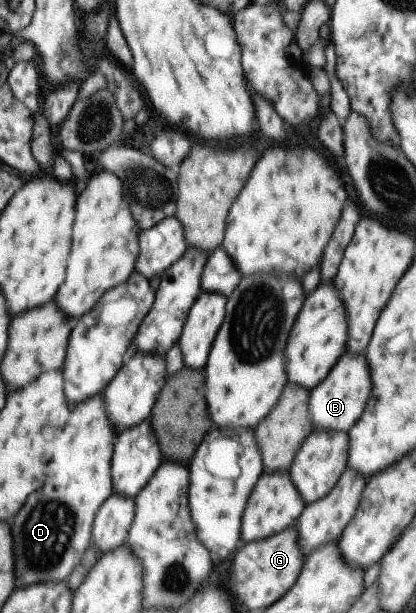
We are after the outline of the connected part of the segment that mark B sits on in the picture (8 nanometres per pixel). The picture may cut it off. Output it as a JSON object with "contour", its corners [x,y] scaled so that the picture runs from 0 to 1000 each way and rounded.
{"contour":[[[839,571],[817,584],[781,622],[755,631],[745,646],[745,677],[760,701],[822,703],[839,706],[865,688],[885,651],[894,644],[894,622],[880,576],[851,579]]]}

